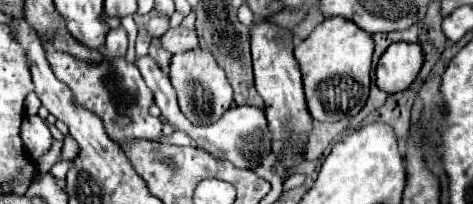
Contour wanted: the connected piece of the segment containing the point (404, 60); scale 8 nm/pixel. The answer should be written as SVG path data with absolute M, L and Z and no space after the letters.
M411 42L391 44L377 64L377 86L387 92L403 92L417 78L425 62L423 48Z

